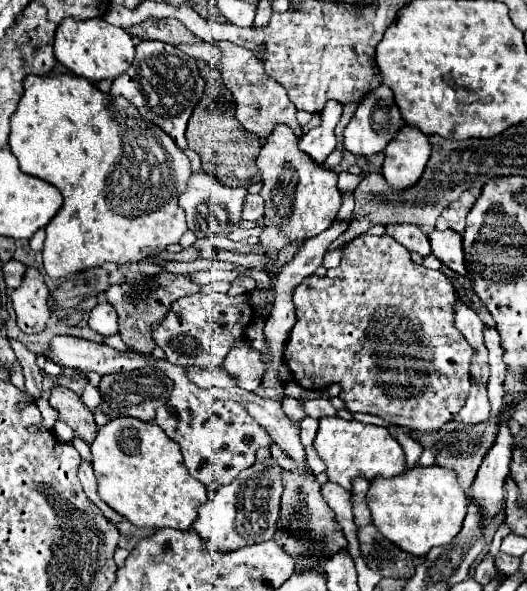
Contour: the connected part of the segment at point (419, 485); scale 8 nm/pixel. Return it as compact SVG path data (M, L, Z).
M414 466L388 480L372 480L366 496L372 522L384 538L414 556L426 556L430 548L448 544L464 522L468 496L458 486L456 474L442 466Z

